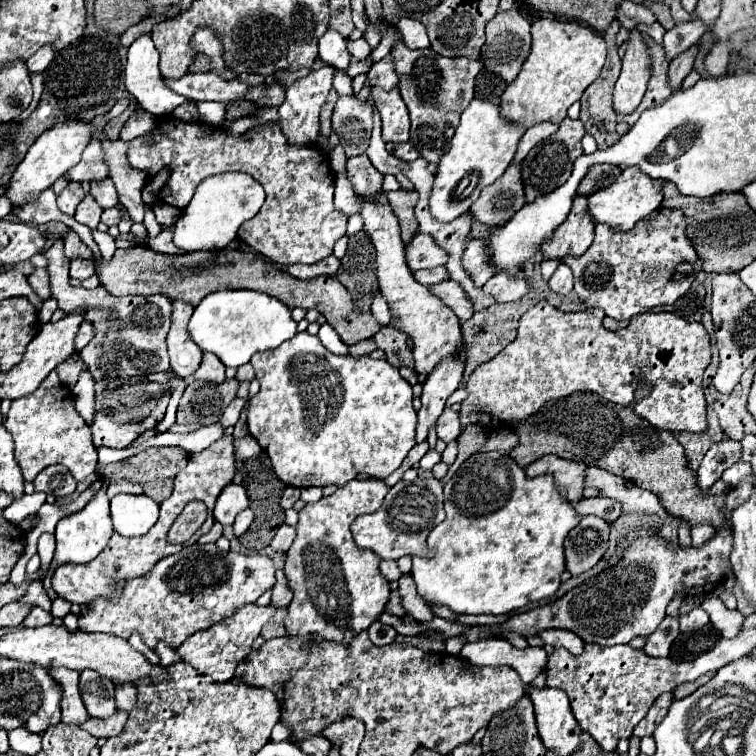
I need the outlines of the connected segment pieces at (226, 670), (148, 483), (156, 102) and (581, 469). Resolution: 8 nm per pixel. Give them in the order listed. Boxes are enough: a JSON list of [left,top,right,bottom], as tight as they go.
[[178,603,276,683],[98,447,188,503],[124,35,189,117],[526,455,586,503]]

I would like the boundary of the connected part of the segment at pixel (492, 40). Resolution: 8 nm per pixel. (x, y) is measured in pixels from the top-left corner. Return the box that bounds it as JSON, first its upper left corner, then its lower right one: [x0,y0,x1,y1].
[480,9,530,83]

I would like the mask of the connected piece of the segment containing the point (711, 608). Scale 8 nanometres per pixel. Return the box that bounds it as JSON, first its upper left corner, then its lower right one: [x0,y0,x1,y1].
[704,595,744,637]

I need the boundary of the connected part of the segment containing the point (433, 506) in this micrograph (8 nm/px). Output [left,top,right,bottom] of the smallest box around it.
[352,477,446,559]

